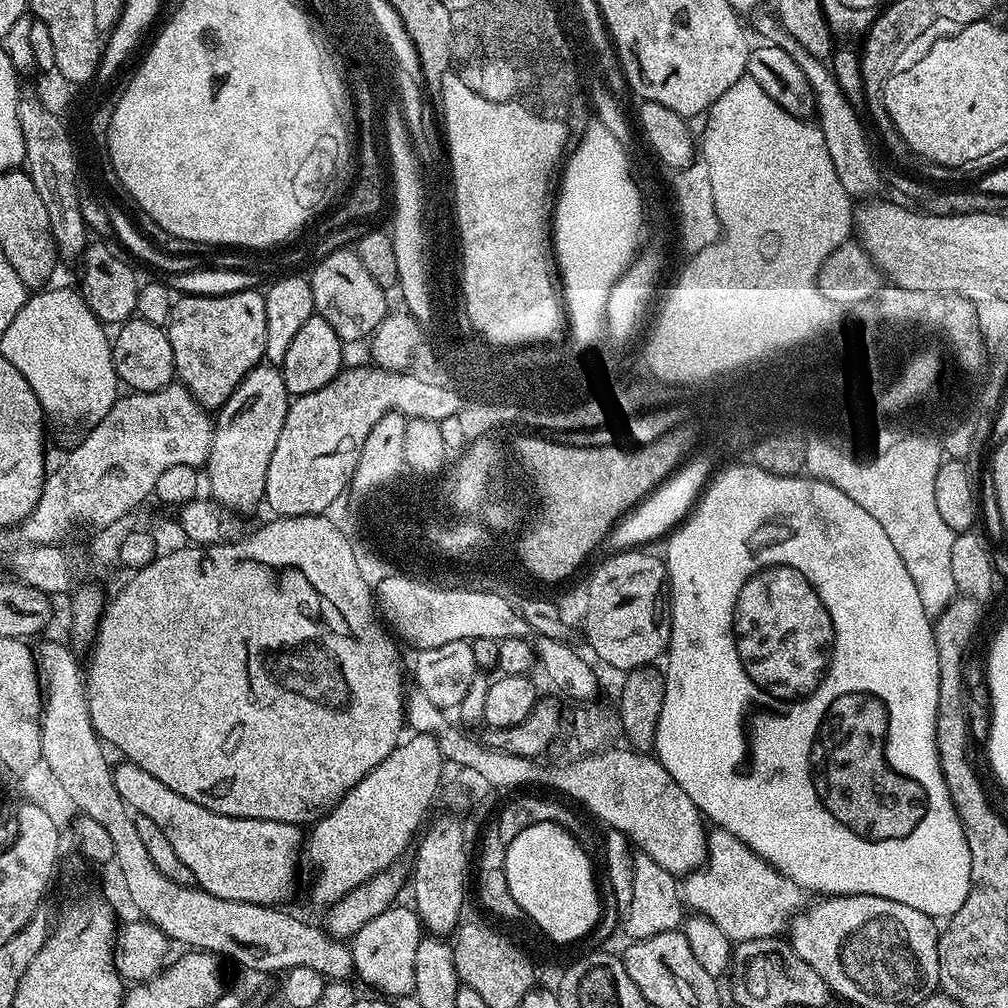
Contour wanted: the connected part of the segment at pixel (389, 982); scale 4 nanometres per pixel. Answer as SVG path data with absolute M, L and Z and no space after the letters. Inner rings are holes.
M393 906L382 910L378 918L370 918L362 930L353 936L350 941L352 947L352 964L356 967L356 972L372 988L377 988L377 993L383 994L388 998L399 998L402 996L411 996L414 993L414 957L418 950L418 942L422 938L422 925L420 917L416 914L415 907L400 908Z

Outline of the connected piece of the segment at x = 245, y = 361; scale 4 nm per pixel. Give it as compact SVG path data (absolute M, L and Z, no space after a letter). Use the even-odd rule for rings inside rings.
M256 291L225 296L181 295L172 305L166 331L174 350L176 380L206 409L220 409L245 374L264 360L266 302L264 292Z

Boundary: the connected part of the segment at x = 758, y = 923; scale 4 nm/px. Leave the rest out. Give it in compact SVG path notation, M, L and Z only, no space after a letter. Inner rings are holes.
M716 828L707 835L708 854L703 864L683 877L683 903L689 909L692 907L693 913L710 918L733 942L779 937L792 917L805 907L804 889L754 854L754 850L734 838L734 834Z

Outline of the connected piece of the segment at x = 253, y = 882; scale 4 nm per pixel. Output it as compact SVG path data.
M117 763L112 777L129 809L136 816L150 818L166 834L170 847L182 858L193 881L202 890L214 894L214 898L280 906L295 894L296 867L300 860L302 864L301 825L214 814L198 806L198 802L174 794L170 786L162 786L158 778L150 778L149 772L136 764Z

